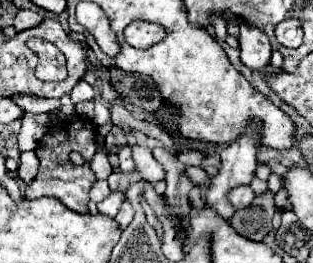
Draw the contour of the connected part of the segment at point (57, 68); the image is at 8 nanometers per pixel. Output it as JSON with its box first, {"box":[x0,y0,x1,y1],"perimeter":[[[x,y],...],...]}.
{"box":[25,39,67,81],"perimeter":[[[29,39],[25,43],[39,59],[35,67],[37,79],[49,79],[49,81],[63,81],[67,77],[67,67],[65,67],[65,55],[57,51],[51,43],[43,39]]]}

